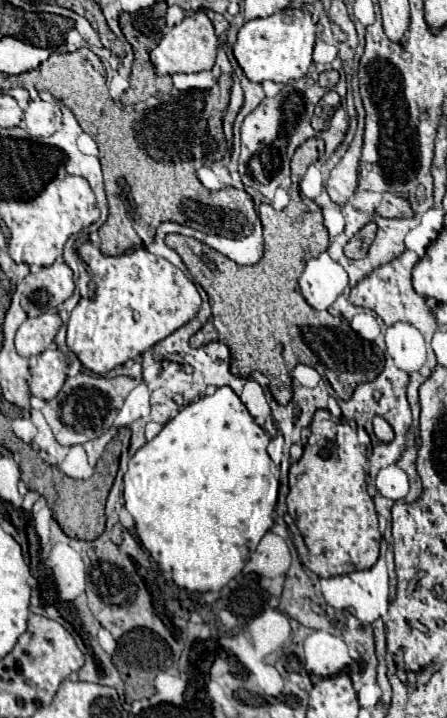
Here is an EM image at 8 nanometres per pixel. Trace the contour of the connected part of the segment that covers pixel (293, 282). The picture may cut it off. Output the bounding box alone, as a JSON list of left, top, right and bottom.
[166,137,384,404]

